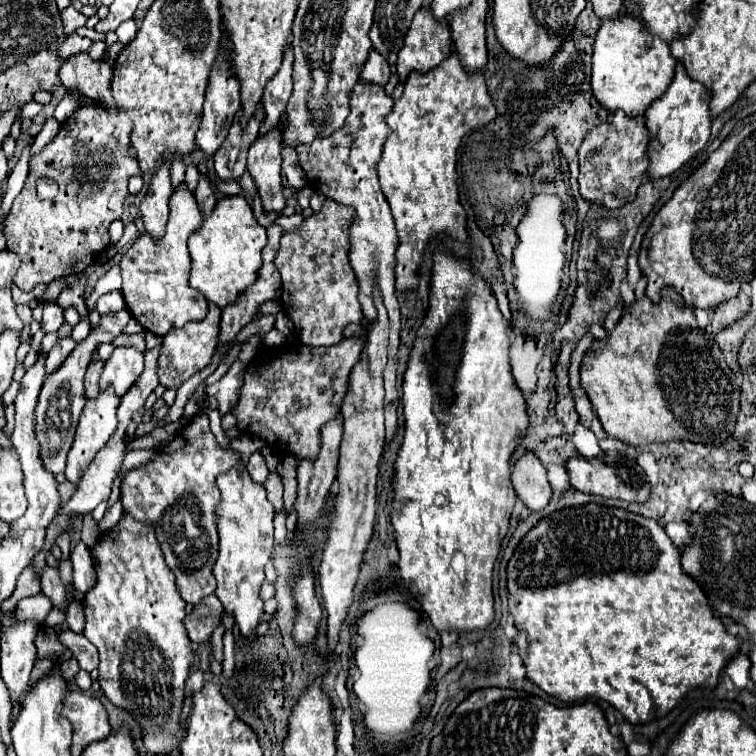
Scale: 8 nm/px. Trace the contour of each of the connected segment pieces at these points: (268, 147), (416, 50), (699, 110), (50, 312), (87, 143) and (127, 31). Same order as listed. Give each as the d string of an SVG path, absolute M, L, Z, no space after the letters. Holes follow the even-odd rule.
M274 127L274 131L266 135L258 135L248 151L248 171L254 177L258 187L262 205L266 211L282 211L284 195L282 195L282 157L280 157L282 129Z
M424 3L412 19L412 25L406 33L406 41L398 51L396 69L400 81L404 81L412 69L422 73L438 67L452 53L450 25L434 23L434 15L430 15L430 5Z
M678 63L668 91L664 91L664 95L660 95L646 111L646 125L650 129L650 145L648 145L650 177L658 179L664 175L672 175L676 169L680 169L694 153L698 153L708 143L710 125L712 125L712 117L708 109L710 99L712 99L710 89L690 79L684 69L684 63Z
M46 305L44 307L44 329L58 331L62 323L64 323L64 309L58 305Z
M102 103L78 107L60 127L58 135L36 155L30 157L30 169L26 185L14 199L12 211L6 219L4 235L10 251L16 251L22 265L14 277L14 283L22 291L32 291L42 279L60 279L66 275L76 275L92 265L100 253L110 245L108 227L112 221L122 217L124 201L128 197L128 179L140 175L138 161L130 157L130 117L120 109L108 109ZM40 177L50 177L58 183L58 195L52 201L40 201L36 197L36 181Z
M134 19L126 21L116 29L115 33L117 34L118 40L127 45L132 39L135 38L138 30L138 26L135 23Z

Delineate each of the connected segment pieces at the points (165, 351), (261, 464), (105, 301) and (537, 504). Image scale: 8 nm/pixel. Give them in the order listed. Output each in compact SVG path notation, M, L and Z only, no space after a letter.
M214 303L208 305L208 315L202 323L186 323L186 327L170 331L162 341L162 353L158 359L158 377L160 383L168 389L178 389L186 379L194 373L202 371L214 357L218 345L218 331L220 331L220 311Z
M256 451L256 453L250 455L248 473L252 475L252 479L254 479L256 483L264 483L264 481L266 481L266 477L268 477L268 467L266 467L264 455L262 455L260 451Z
M113 291L103 295L97 301L96 310L102 314L115 313L126 307L121 291Z
M526 451L516 463L512 471L512 485L518 497L526 503L530 511L544 509L552 497L552 487L546 477L546 469L540 459Z

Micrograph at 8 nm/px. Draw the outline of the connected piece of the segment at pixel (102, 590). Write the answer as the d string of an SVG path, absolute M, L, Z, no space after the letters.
M128 513L122 515L120 523L114 529L102 533L102 537L90 549L90 553L96 563L98 583L84 595L84 613L86 613L84 635L98 649L100 657L98 683L102 685L102 691L114 705L128 709L136 717L144 733L146 751L154 755L174 753L178 749L176 735L180 727L178 721L184 701L184 683L194 657L190 649L190 639L186 637L182 625L186 617L184 611L186 603L178 595L174 573L164 561L154 527L134 521L132 515Z

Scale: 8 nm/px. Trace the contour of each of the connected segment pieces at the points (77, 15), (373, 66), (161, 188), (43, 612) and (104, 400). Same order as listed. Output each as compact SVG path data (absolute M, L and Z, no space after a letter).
M72 5L66 7L64 11L60 11L60 15L62 15L62 21L64 21L66 35L72 35L78 27L84 27L86 25L86 17L80 11L76 11Z
M374 47L368 55L368 61L362 69L360 79L370 81L370 83L380 83L380 85L386 85L390 79L390 65L382 55L378 55L378 51L374 51Z
M162 163L162 167L158 167L158 171L152 173L148 191L142 199L140 205L140 217L146 225L146 231L160 239L166 223L168 223L168 199L172 193L172 181L170 181L170 163Z
M42 593L34 595L34 597L26 597L18 603L16 607L16 619L18 621L36 621L42 623L44 617L52 611L54 603L50 603L50 599L46 599Z
M106 387L104 391L100 391L96 399L86 399L86 405L80 415L80 423L76 427L74 445L68 453L68 463L66 463L66 479L70 483L78 483L78 479L82 477L82 471L90 465L90 459L94 459L96 451L100 451L114 435L118 427L118 417L116 417L118 403L120 403L120 397L114 393L114 387Z

